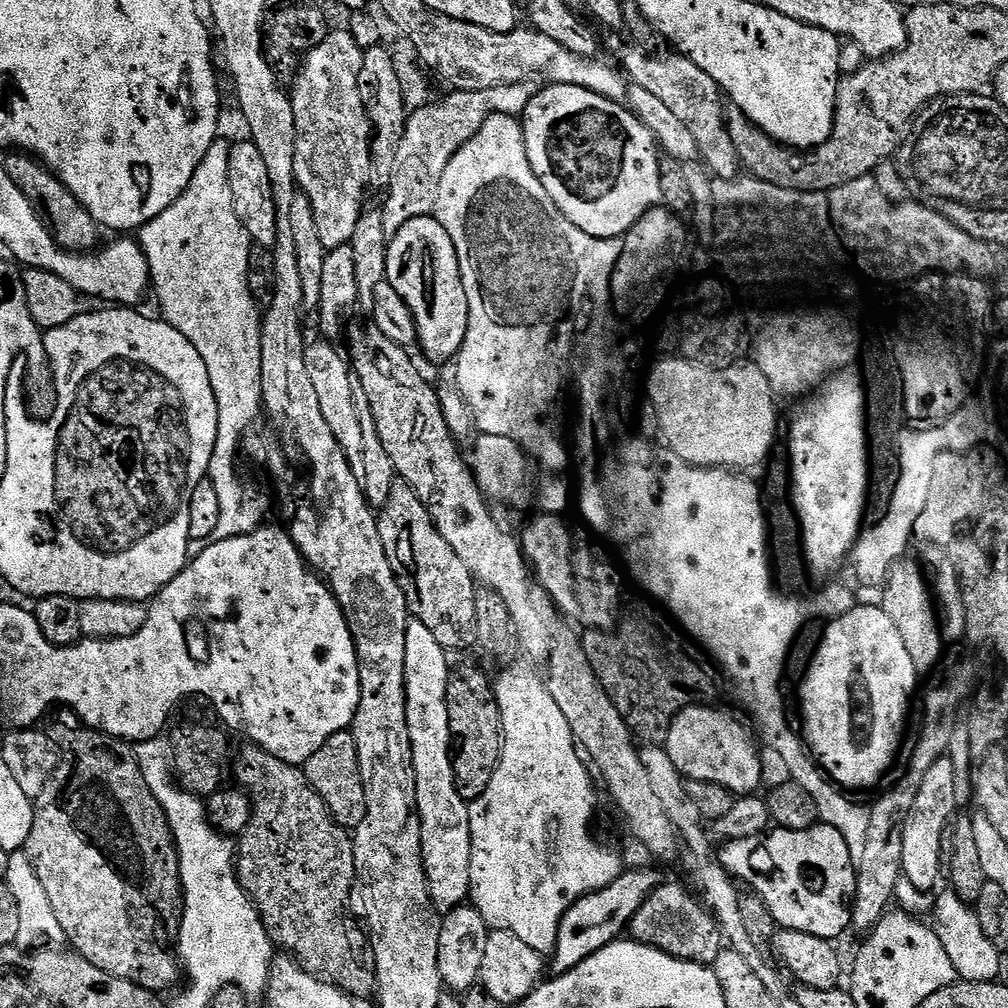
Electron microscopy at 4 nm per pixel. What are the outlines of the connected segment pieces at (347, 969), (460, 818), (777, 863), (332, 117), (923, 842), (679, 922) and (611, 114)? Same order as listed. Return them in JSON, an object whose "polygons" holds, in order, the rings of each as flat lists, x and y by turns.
{"polygons":[[[251,742,245,743,243,746,245,748,237,756,235,753,230,764,230,772,231,775,232,772,236,775,235,783,243,789,252,803,252,821,250,826,246,826,246,830,238,837,238,847,234,852,236,879,244,888,244,893,248,895,252,905,255,906,256,913,260,915,260,921,267,928,268,936,277,949,283,950,291,956,300,968,306,970,311,976,316,976,319,980,333,984,335,988,340,988,341,991,348,993,357,1001,364,1000,367,996,369,999,376,991,376,963,372,957,372,950,361,921,350,914,350,894,352,893,352,884,356,881,354,850,352,849,353,837,350,835,349,829,338,826,333,822,332,815,326,810,322,798,308,785,307,778,304,777,303,771,297,765,282,762,282,758,274,758,274,754,264,752]],[[415,618,404,629,404,714,408,727,410,767,416,778,416,814,420,817,422,862,428,879,428,895,437,912,459,908,470,893,470,814,468,804,454,786,450,745,450,722,444,688,450,667,446,649]],[[818,822,806,830,769,831,762,836,729,840,723,845,724,853,719,853,718,860,732,878,741,885,749,884,751,891,763,900,770,914,780,928,798,930,802,934,814,934,814,938,839,941,844,931,852,928,852,902,856,898,857,861,854,849,834,830,834,826]],[[336,30,329,31,324,41,318,46,311,48,308,55,304,57,294,76,296,85,291,85,290,88,292,105,294,106,294,126,296,127,296,137,294,138,294,174,296,175,296,186,310,202,310,206,314,212,314,226,318,226,318,238,322,238,322,246,326,250,337,248,351,241,361,215,366,208,366,205,364,205,364,187,368,184,368,175,373,175,374,172,374,165,372,163,372,127,368,121,366,110,362,106,362,94,358,94,358,70,362,70,363,57,364,49,360,48,358,42,354,40,347,30,341,30,341,32,336,32]],[[941,758,926,770,926,778,922,778,922,787,918,790,918,798,914,802,914,810,906,822,906,834,902,838,902,876,912,888,920,892,932,892,940,880,940,871,946,868,946,852,944,856,944,831,948,828,948,819,957,815,958,809,954,798,954,767,947,758]],[[661,883,646,898,646,902,642,902,638,914,634,914,630,921,630,936,636,943,644,944,647,948,657,948,675,960,710,966,722,951,720,925,703,903,698,902,697,897,689,892,678,884]],[[549,83,544,87,548,88,542,89,541,92,537,91,522,113,524,145,534,174,542,182,542,186,546,186,546,194,550,194,550,198,554,198,554,206,558,206,558,210,562,210,562,214,566,218,570,218,570,222,574,222,574,226,578,226,578,230,582,230,591,236,596,236,599,240,623,237,636,225,636,221,640,219,645,210,660,200,659,162,661,153,658,151,656,137,652,135,651,130,634,113,628,111,625,105,615,104,610,98,599,96,582,86,574,86,573,84]]]}

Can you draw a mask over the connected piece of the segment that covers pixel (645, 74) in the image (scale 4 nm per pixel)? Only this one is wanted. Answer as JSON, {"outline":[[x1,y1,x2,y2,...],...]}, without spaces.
{"outline":[[631,46,619,53,619,63,632,83,650,90,676,117,694,134,696,149,709,173,727,177,738,168,738,157,728,133,726,104,722,99,722,89,702,66,698,66,689,56,651,56,644,46]]}

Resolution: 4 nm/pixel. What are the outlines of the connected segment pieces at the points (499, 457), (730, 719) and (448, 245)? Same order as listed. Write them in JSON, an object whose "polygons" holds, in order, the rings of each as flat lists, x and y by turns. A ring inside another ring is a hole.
{"polygons":[[[480,434,480,435,477,435,475,438,477,439,476,445,473,446,472,453,470,453,469,456,467,454,466,460,467,460,467,463,470,465,470,471,471,471,472,475,475,477,476,485,477,485,477,487,480,488,481,495,483,495,489,501,495,502,495,500,497,500,497,502,500,504,513,504,513,506,516,508,536,508,536,509,532,509,532,510,539,510,541,513,544,513,544,514,562,514,562,513,564,513,563,511,568,506,568,499,570,499,571,496,573,499,574,492,573,492,573,489,570,487,569,481,567,479,565,479,565,477,563,475,557,474,555,472,547,471,543,467,537,466,530,459,528,453,525,452,524,449,522,449,518,446,518,442,514,442,510,438,506,438,505,436,499,436,498,434]],[[693,706,676,715,666,745,670,762,674,762,681,776,688,780,714,782,726,786,733,794,755,793,761,787,761,745,756,745,753,729,748,729,734,713,712,707,716,706]],[[435,215,414,216,411,220,395,229,388,242,388,257,384,271,387,282,398,290,402,302,410,310,416,323,418,348,424,351,428,360,451,361,460,350,460,342,464,339,464,326,468,318,466,306,466,290,462,290,462,278,458,270,458,258,454,254,454,242,450,242,450,234,436,221]]]}

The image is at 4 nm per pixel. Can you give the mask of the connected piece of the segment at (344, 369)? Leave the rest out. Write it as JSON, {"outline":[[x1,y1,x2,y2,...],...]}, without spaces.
{"outline":[[316,338,313,344,312,341,305,343,306,375,310,377,310,383,314,386,322,410,322,418,326,418,326,426,330,426,330,434,334,434,334,438,340,449,344,451,345,457,350,462,356,462,364,453,362,434,366,428,365,425,360,425,360,412,356,409,357,397,354,393,354,380,350,373,349,361,345,359,342,352,342,357,340,357,339,350,332,344,335,343,324,338]]}

